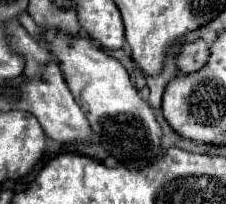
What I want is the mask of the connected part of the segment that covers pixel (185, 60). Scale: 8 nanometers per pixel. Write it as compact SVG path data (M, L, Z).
M197 40L193 44L181 46L177 66L183 74L193 74L193 72L201 70L201 66L205 66L207 60L209 60L209 46L205 40Z

